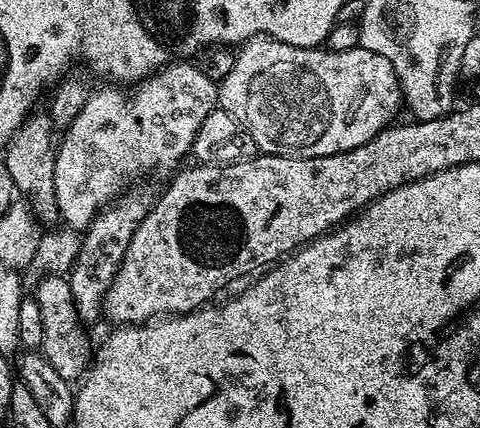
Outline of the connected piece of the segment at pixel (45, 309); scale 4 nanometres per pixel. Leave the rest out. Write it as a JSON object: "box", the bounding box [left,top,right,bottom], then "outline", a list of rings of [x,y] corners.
{"box":[36,272,92,384],"outline":[[[55,272],[39,277],[37,281],[38,294],[36,293],[36,301],[40,304],[40,317],[44,324],[40,353],[48,360],[48,364],[52,364],[52,368],[60,374],[65,382],[69,384],[77,383],[90,369],[92,346],[90,350],[90,342],[86,339],[85,332],[82,331],[84,323],[78,317],[74,307],[74,297],[72,296],[69,277]]]}

